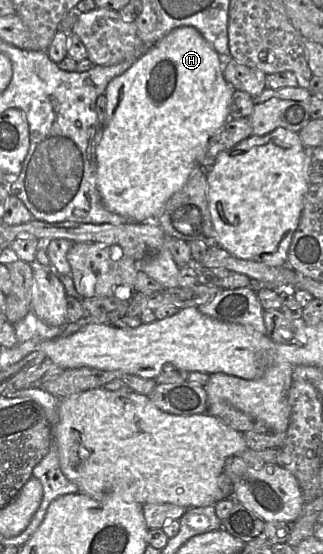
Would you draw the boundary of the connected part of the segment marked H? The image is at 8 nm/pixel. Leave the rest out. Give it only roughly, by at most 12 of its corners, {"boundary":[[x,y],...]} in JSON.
{"boundary":[[192,26],[110,81],[107,210],[155,221],[235,88]]}

